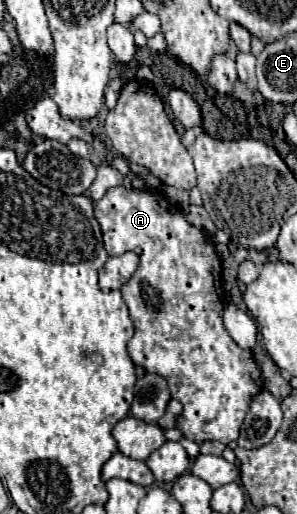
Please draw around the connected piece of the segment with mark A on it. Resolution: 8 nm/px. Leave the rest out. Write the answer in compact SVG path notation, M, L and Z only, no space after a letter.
M124 186L110 188L102 196L102 200L94 204L94 216L100 222L108 256L118 256L126 250L132 250L140 256L138 270L122 286L122 298L130 310L130 318L136 328L128 344L132 362L144 366L148 372L158 372L160 376L166 376L172 398L180 400L184 406L176 428L182 430L188 440L194 440L198 444L206 440L218 440L224 444L236 440L252 396L262 390L262 378L252 358L252 352L242 350L228 336L222 324L222 263L216 256L214 244L210 244L198 228L192 228L184 212L178 206L170 204L156 190L134 190Z

